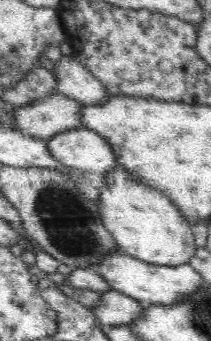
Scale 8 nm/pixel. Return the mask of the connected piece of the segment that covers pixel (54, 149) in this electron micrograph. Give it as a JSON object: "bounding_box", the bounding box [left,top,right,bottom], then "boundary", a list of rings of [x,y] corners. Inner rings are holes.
{"bounding_box":[47,128,117,175],"boundary":[[[89,128],[68,129],[47,140],[49,152],[76,173],[105,175],[116,169],[117,156],[107,139]]]}

